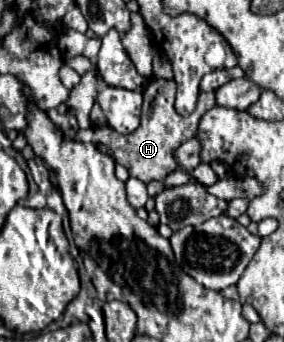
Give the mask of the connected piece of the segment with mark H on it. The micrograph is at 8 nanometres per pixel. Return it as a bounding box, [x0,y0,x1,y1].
[94,79,216,183]

